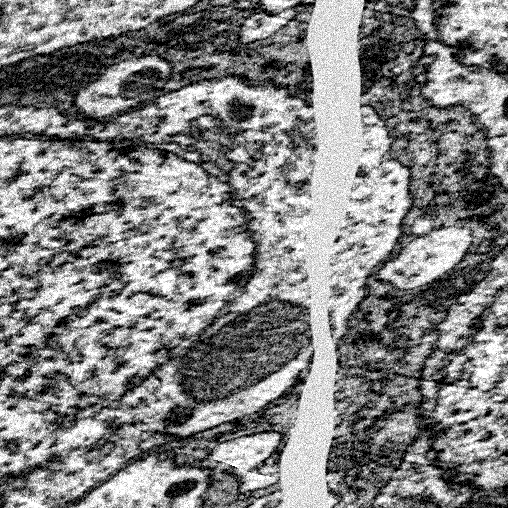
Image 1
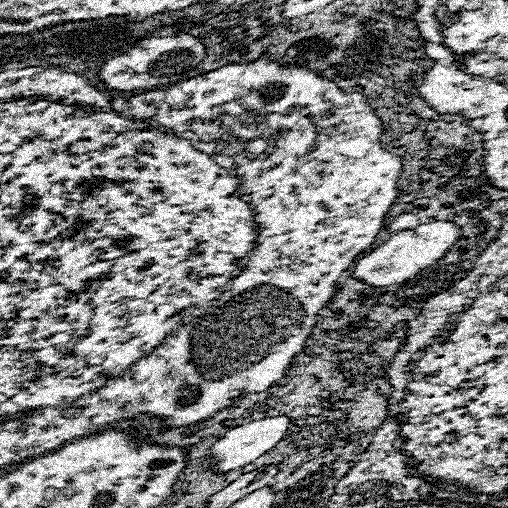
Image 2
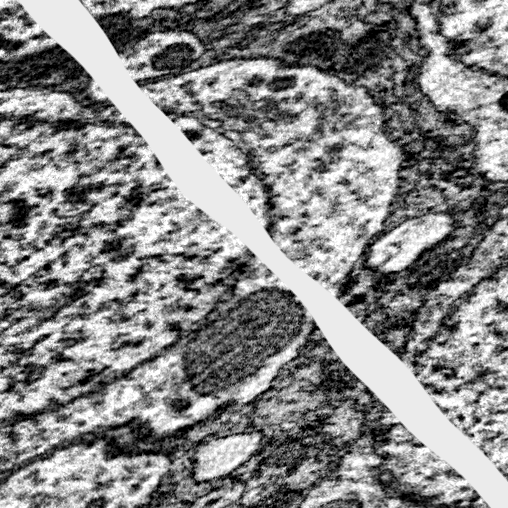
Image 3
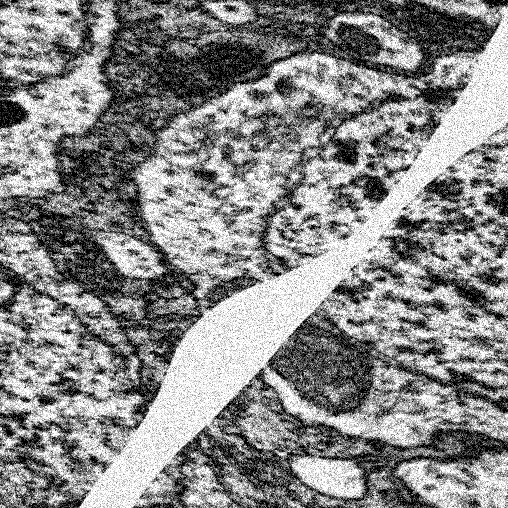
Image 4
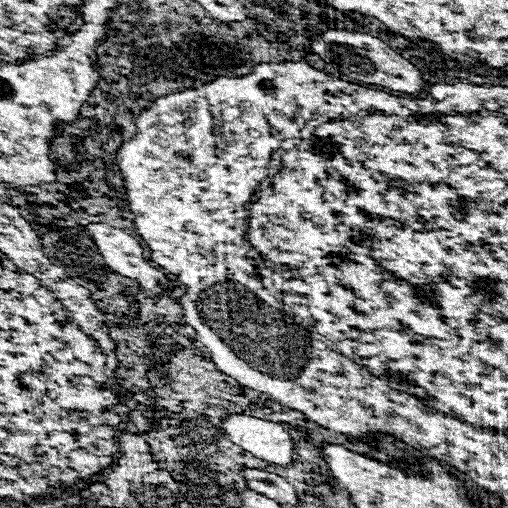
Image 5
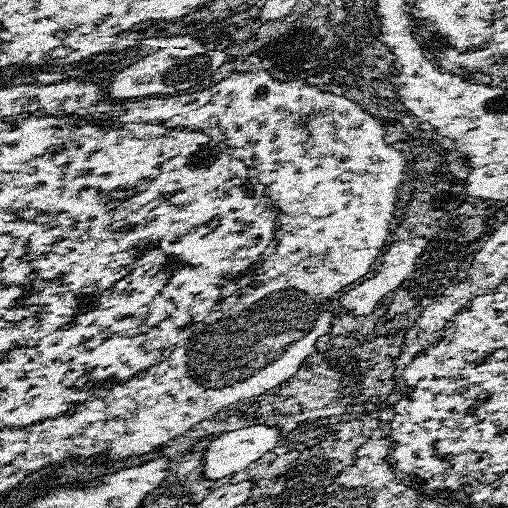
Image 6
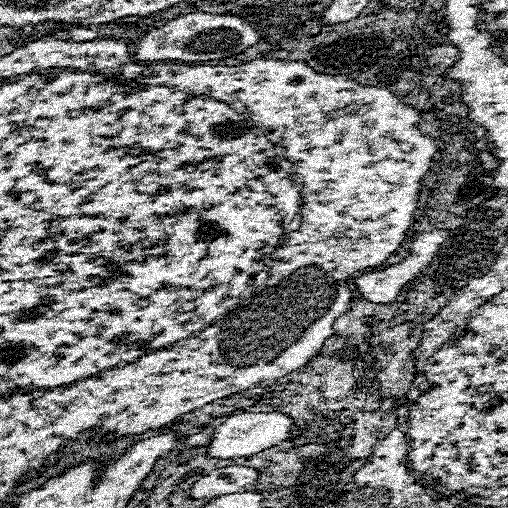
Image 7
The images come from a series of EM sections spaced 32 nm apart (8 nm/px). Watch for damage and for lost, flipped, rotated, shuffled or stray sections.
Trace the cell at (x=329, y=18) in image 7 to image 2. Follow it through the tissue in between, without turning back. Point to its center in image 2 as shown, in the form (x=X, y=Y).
(x=303, y=3)

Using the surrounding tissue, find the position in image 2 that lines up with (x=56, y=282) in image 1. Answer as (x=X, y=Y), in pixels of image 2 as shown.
(x=69, y=251)

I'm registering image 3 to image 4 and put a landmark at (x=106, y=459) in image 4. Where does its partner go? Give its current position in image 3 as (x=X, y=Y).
(x=431, y=472)

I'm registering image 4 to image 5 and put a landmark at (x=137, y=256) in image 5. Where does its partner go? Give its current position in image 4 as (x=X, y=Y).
(x=151, y=261)

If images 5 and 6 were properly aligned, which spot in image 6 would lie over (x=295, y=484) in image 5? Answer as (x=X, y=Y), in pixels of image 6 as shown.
(x=204, y=494)

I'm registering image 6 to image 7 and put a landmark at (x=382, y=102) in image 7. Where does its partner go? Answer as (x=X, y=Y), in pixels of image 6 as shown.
(x=339, y=111)

